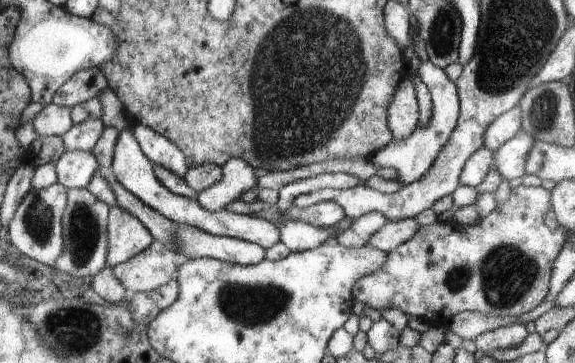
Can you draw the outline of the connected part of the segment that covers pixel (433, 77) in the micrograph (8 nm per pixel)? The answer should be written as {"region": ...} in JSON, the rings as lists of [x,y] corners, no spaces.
{"region":[[[428,59],[423,61],[417,69],[417,75],[421,79],[421,83],[427,86],[431,99],[431,117],[427,121],[425,127],[417,127],[413,129],[413,133],[407,139],[389,140],[380,150],[377,150],[369,159],[378,169],[380,167],[389,167],[394,169],[397,177],[396,180],[401,183],[401,187],[409,185],[413,181],[417,181],[423,173],[431,167],[433,160],[437,157],[437,153],[449,136],[455,129],[458,118],[458,95],[456,85],[445,77],[442,69],[435,67]]]}

